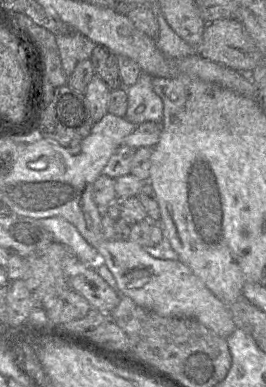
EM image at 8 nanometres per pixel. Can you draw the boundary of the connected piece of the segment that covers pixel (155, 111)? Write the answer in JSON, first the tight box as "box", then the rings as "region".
{"box":[124,71,163,126],"region":[[[142,71],[136,83],[126,87],[128,105],[124,117],[137,126],[149,121],[161,124],[163,119],[163,102],[154,92],[152,80]]]}

